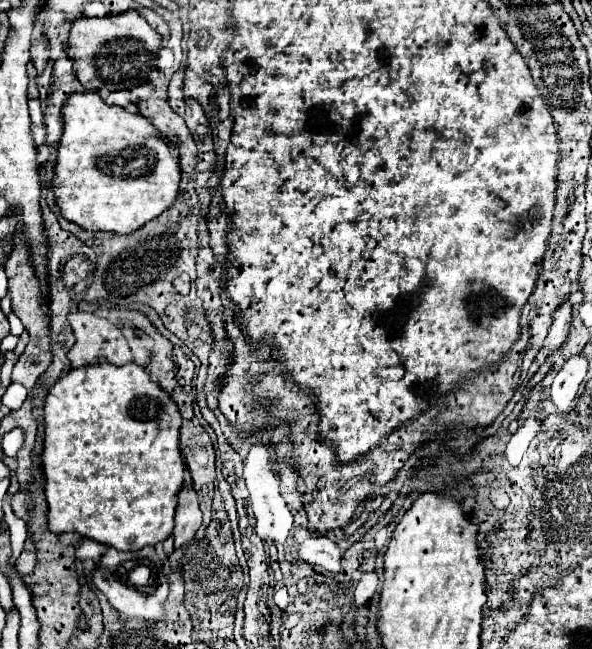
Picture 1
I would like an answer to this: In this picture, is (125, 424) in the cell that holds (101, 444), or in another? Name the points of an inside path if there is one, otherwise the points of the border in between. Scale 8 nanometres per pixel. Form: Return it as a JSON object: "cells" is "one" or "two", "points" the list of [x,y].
{"cells":"one","points":[[113,434]]}

